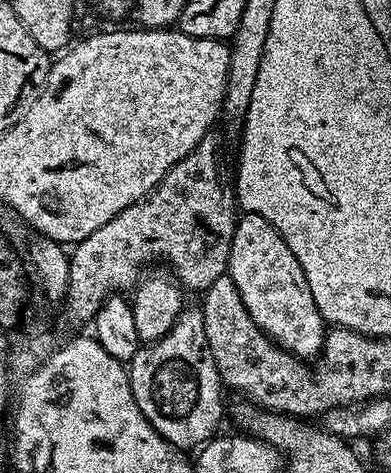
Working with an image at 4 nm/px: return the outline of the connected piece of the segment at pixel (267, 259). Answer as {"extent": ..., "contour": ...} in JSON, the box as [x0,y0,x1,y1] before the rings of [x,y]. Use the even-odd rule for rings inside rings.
{"extent":[227,213,326,359],"contour":[[[244,213],[237,220],[227,276],[234,279],[234,287],[238,287],[238,295],[242,295],[250,319],[258,323],[266,336],[295,357],[315,359],[320,356],[326,332],[324,316],[318,311],[318,303],[314,303],[314,295],[310,295],[310,283],[306,283],[298,259],[294,259],[294,251],[286,247],[286,239],[282,239],[262,215]]]}

